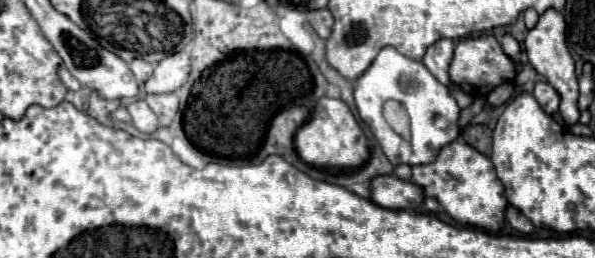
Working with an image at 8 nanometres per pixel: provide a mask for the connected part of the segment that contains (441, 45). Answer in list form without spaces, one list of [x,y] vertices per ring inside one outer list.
[[[440,39],[428,47],[422,63],[440,83],[448,85],[450,83],[448,65],[452,61],[452,55],[454,55],[454,41],[452,39]]]

